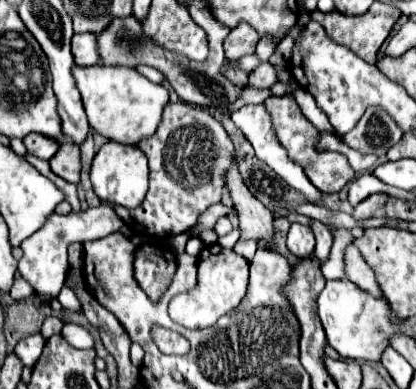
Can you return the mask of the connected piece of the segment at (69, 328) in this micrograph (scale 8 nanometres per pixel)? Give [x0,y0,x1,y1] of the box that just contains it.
[64,325,94,349]

